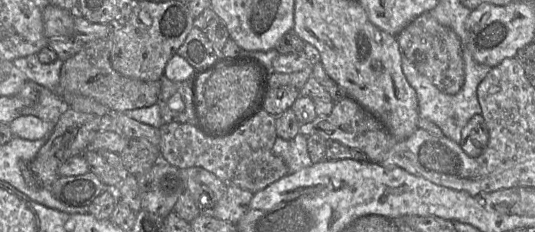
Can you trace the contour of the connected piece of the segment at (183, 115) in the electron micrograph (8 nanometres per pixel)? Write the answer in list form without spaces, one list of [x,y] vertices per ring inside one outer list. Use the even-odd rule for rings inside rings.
[[[163,75],[160,83],[161,89],[156,103],[159,105],[163,122],[194,125],[190,79],[172,81]]]

